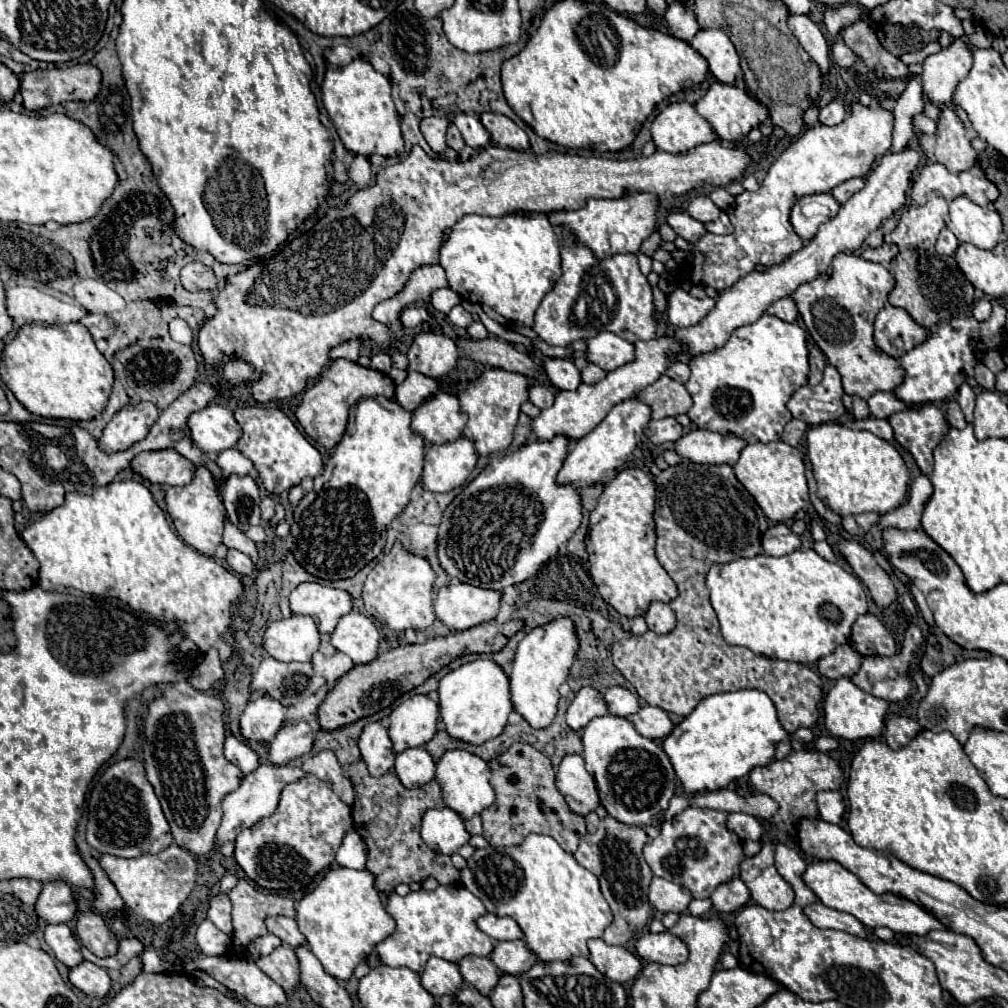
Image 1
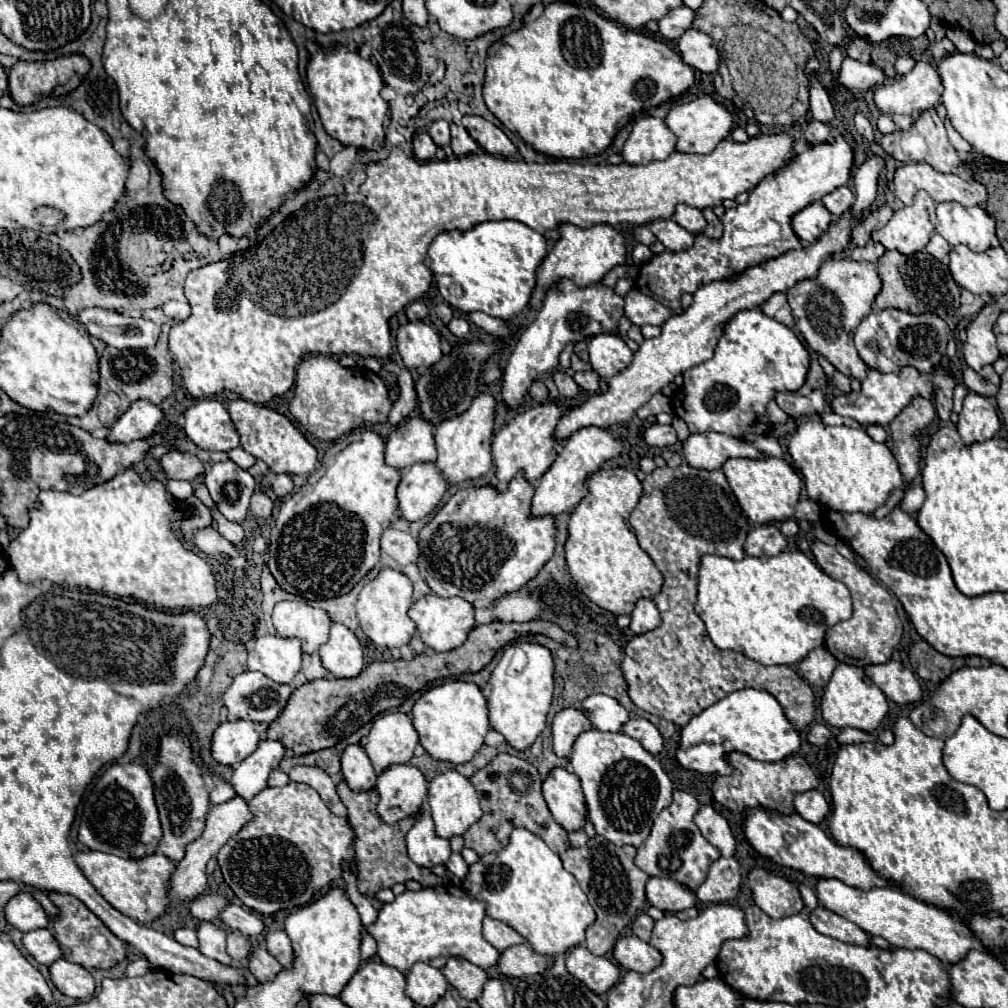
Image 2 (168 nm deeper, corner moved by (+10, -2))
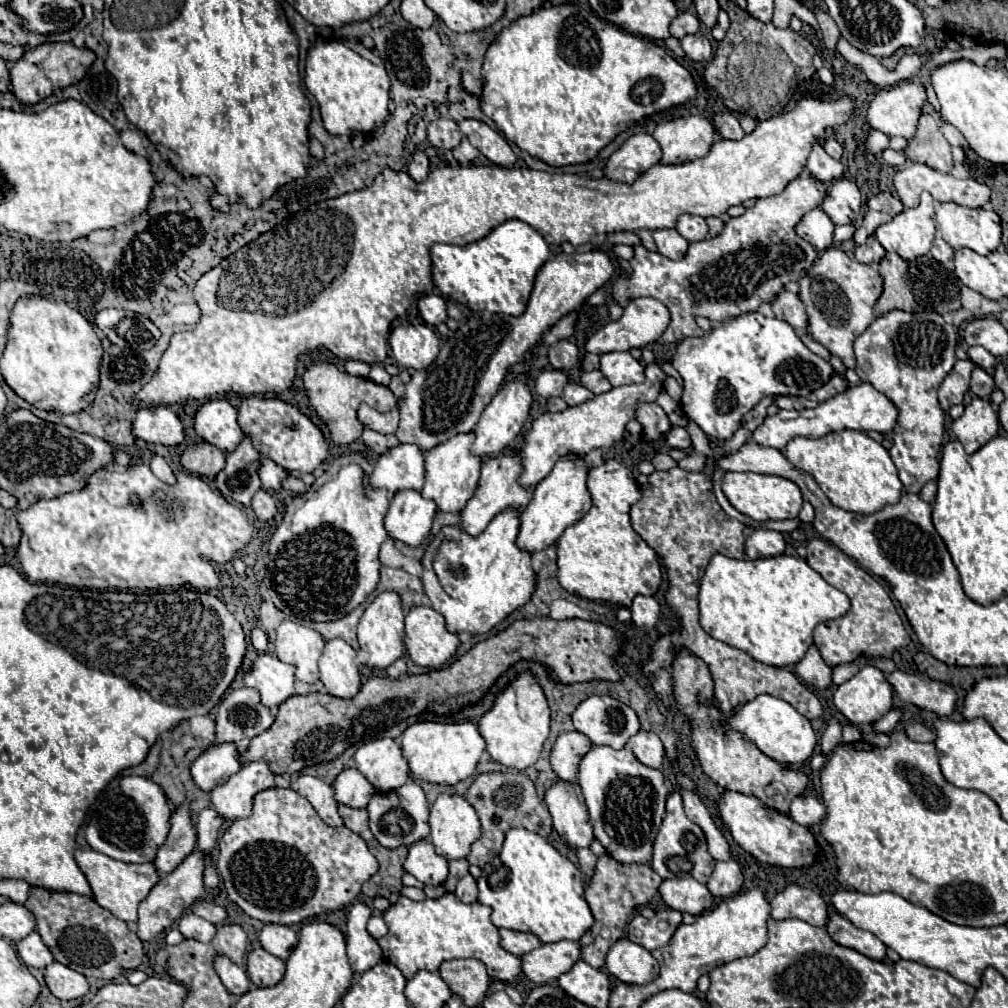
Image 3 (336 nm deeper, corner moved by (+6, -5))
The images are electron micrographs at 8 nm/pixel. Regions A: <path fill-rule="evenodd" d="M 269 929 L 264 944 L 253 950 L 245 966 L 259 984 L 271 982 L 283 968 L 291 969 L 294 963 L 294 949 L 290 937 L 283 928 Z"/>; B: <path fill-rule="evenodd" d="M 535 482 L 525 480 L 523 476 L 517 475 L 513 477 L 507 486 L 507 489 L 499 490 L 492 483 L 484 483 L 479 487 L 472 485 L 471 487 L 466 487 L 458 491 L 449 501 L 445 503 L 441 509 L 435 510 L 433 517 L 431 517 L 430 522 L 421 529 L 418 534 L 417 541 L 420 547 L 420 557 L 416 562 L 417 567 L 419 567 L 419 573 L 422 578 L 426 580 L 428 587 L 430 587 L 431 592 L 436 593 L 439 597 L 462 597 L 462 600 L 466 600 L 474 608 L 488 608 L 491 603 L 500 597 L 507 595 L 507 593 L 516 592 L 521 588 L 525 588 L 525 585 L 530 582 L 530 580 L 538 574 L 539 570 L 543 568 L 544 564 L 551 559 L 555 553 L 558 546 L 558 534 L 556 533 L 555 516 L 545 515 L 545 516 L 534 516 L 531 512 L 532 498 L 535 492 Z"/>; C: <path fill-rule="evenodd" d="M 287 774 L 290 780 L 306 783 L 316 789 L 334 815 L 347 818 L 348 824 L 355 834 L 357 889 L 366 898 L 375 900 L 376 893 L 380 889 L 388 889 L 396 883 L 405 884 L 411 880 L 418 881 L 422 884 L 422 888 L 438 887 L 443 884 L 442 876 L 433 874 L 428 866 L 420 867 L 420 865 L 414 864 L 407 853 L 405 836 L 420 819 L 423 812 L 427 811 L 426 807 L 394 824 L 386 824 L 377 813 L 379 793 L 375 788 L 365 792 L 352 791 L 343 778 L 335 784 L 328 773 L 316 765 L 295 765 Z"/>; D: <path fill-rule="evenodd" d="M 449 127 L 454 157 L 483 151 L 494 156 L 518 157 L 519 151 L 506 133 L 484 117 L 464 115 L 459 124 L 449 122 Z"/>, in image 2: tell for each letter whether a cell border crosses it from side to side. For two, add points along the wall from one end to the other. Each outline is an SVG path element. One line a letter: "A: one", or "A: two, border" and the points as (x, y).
A: two, border (263, 944), (273, 956), (283, 967)
B: one
C: two, border (337, 784), (336, 791), (346, 808), (347, 817)
D: two, border (460, 122), (471, 136), (484, 150)

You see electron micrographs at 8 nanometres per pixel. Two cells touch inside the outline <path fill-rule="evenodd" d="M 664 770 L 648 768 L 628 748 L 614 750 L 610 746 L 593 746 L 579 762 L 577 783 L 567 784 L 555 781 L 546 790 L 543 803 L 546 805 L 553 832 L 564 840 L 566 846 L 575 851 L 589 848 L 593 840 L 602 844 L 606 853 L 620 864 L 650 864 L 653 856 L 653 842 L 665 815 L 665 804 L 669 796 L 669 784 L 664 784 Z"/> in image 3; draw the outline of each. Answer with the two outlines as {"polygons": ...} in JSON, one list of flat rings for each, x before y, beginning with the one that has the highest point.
{"polygons":[[[593,746,579,762,577,783,584,796,588,817,593,826,594,838,606,853,620,864,650,864,653,842,665,815,669,784,664,784,664,770,648,768,628,748,614,750,610,746]],[[555,781,543,797,553,832,575,851,589,848,594,838,593,826,588,817,584,796,578,783]]]}

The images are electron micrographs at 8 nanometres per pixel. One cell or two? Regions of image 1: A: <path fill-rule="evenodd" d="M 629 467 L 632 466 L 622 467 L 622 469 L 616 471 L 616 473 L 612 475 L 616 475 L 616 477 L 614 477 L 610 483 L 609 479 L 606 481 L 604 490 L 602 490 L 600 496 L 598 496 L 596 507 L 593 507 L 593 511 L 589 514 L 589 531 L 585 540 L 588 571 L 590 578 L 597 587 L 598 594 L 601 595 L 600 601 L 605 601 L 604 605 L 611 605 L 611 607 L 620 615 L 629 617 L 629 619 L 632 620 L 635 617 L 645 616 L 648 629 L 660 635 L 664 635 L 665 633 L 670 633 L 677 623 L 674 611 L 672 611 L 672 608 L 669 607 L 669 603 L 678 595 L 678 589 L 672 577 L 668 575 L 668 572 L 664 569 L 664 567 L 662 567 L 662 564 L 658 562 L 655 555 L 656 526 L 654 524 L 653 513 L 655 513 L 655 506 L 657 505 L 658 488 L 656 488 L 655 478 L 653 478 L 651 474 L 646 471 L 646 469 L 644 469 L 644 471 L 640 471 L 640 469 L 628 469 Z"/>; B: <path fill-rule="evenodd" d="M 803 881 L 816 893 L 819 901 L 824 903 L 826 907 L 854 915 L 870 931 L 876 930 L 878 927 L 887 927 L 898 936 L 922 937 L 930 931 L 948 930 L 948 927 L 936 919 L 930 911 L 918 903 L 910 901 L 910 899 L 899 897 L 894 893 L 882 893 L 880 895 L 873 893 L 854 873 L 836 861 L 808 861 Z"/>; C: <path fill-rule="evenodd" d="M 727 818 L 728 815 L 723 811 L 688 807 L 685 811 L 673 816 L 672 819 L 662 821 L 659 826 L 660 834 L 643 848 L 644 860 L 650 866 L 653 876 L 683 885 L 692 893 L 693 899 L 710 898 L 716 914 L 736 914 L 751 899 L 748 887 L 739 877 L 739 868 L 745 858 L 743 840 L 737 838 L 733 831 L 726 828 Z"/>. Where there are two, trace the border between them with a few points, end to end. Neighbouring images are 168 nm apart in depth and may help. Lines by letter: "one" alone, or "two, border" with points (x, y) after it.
A: two, border (668, 604), (663, 601), (654, 600), (645, 610), (645, 615)
B: one
C: two, border (738, 876), (733, 876), (722, 882), (709, 897)

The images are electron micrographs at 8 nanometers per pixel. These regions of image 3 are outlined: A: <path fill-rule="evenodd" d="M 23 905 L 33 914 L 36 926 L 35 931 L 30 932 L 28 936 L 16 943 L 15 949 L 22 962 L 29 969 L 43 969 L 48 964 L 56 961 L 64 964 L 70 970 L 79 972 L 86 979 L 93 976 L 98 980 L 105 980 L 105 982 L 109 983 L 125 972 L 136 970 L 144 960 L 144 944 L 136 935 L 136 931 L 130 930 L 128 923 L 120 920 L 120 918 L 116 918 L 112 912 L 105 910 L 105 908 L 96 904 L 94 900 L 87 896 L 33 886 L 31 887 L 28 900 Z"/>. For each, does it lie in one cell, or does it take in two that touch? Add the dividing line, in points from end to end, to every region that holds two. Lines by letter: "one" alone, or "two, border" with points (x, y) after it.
A: two, border (35, 930), (45, 945), (54, 960)

